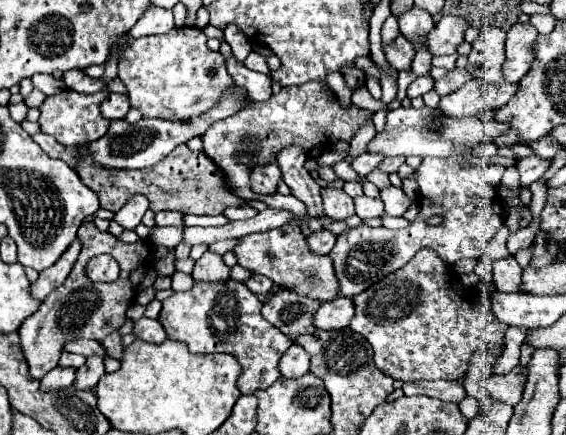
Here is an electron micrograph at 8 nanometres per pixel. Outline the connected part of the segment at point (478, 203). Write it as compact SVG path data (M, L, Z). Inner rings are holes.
M461 154L455 158L423 158L423 164L417 168L417 184L419 184L419 214L417 218L401 230L387 230L387 228L371 228L371 226L357 226L357 228L345 228L339 238L337 244L333 246L333 250L329 252L333 266L335 266L335 274L339 278L339 290L341 296L353 298L355 294L367 290L369 286L373 286L375 282L383 280L387 274L403 268L411 256L415 256L417 250L429 246L433 248L447 264L455 264L461 258L481 258L483 256L483 248L485 244L495 236L497 228L504 223L505 209L503 204L495 204L497 198L497 185L500 183L503 175L504 167L513 166L517 163L514 158L504 157L499 154L493 156L493 165L488 166L459 166L461 158L471 158L473 154ZM441 214L445 220L441 226L427 226L425 220L429 216Z

